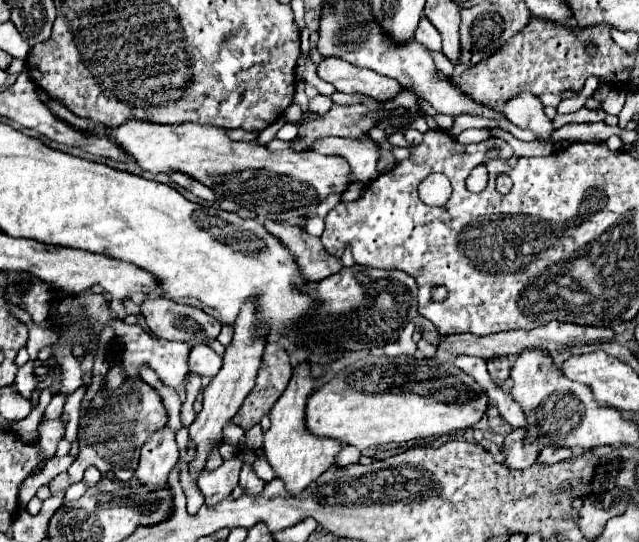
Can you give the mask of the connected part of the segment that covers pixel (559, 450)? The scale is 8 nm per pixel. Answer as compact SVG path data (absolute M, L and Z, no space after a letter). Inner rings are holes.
M544 447L538 455L538 463L540 465L554 465L562 459L568 459L572 457L572 451L570 449L564 449L564 447Z

